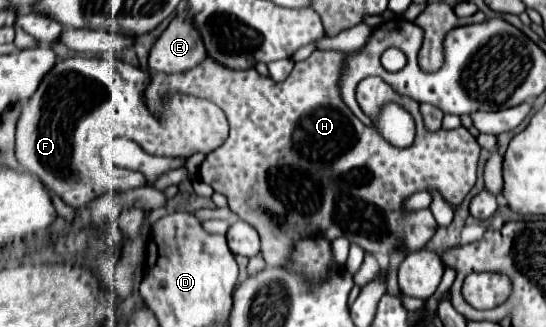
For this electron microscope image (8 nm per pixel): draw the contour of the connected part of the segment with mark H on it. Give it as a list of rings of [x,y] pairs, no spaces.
[[[315,50],[307,60],[295,62],[293,72],[283,82],[275,82],[257,74],[255,68],[235,72],[211,56],[205,56],[203,62],[185,72],[155,72],[149,88],[145,90],[149,112],[157,116],[163,112],[165,100],[171,94],[205,98],[215,102],[225,112],[229,136],[219,148],[205,156],[199,168],[199,178],[213,186],[215,192],[225,194],[229,208],[259,232],[261,254],[269,266],[283,266],[291,246],[297,240],[317,236],[327,236],[329,240],[347,236],[351,242],[357,242],[371,254],[389,254],[397,246],[407,246],[411,252],[419,250],[435,234],[437,222],[431,210],[405,212],[401,208],[403,200],[415,192],[435,188],[447,198],[449,204],[459,204],[475,184],[481,148],[467,128],[459,126],[455,130],[427,132],[419,114],[419,104],[415,100],[397,96],[397,104],[413,116],[417,132],[411,146],[395,148],[373,126],[365,126],[357,116],[353,116],[353,112],[341,102],[337,88],[343,58],[343,52]]]

